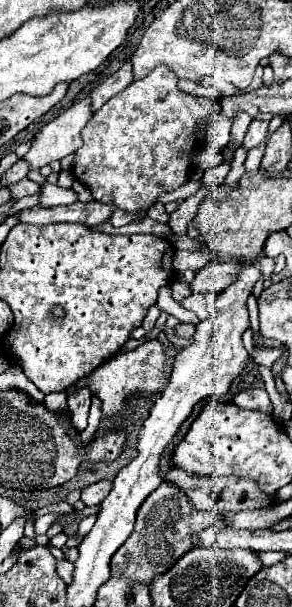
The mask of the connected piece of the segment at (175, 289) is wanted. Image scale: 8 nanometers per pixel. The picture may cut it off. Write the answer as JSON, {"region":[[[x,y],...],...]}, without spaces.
{"region":[[[178,280],[178,282],[174,282],[171,285],[172,297],[176,302],[182,302],[186,296],[190,296],[192,294],[192,290],[190,290],[190,284],[188,282],[182,282],[182,280]]]}

